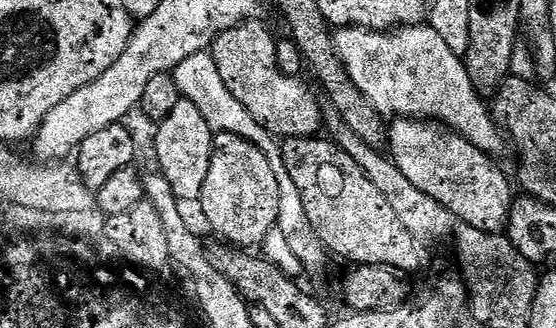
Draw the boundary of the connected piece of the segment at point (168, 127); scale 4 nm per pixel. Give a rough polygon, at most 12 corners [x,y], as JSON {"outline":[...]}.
{"outline":[[191,100],[156,124],[175,197],[200,200],[215,132]]}

